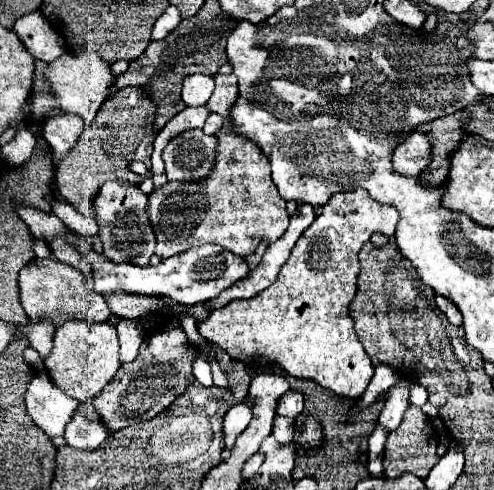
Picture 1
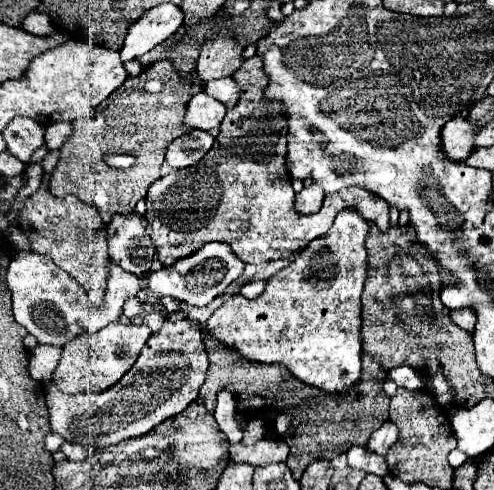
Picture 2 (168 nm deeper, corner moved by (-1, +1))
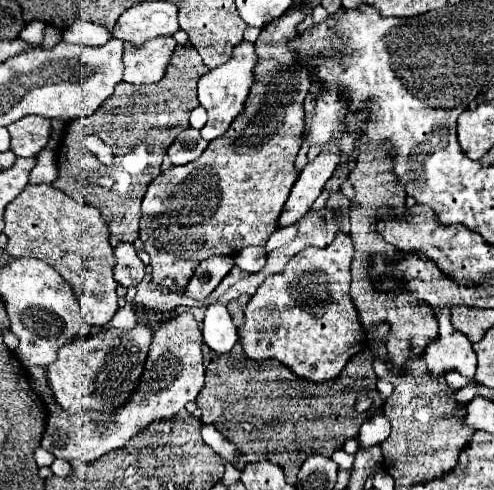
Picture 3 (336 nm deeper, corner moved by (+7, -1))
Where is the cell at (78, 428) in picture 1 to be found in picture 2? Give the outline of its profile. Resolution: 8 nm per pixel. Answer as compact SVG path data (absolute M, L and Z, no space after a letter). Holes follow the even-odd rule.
M64 441L62 445L62 453L72 459L72 461L84 461L90 453L90 449L86 449L84 445L78 445L78 443L70 443L70 441Z

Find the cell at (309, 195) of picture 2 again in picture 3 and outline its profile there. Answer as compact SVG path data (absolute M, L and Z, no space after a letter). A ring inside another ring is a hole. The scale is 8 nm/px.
M336 143L324 147L314 161L306 163L296 185L292 187L292 193L282 209L282 215L278 217L278 225L294 225L312 209L312 203L322 193L324 183L332 177L338 163L340 149L336 147Z

